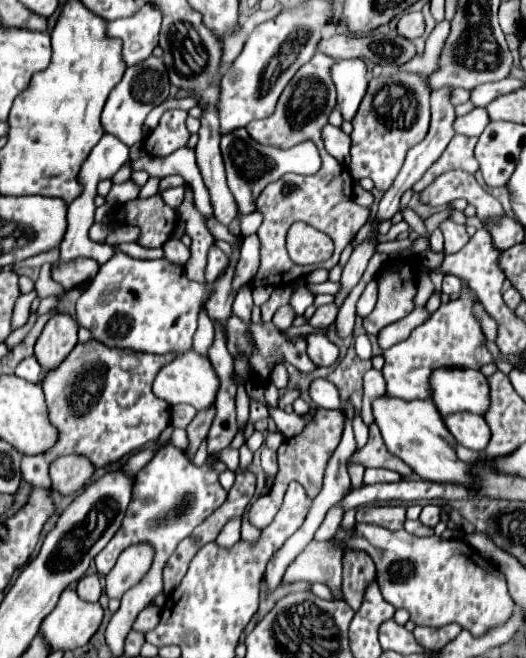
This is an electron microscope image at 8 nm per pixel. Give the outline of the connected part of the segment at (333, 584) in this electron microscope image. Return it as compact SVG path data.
M337 540L311 542L285 570L283 584L291 584L297 580L323 582L327 584L335 598L343 598L341 594L341 556L343 544Z

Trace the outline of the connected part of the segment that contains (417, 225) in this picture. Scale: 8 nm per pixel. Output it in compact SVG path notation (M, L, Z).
M409 206L403 208L401 214L403 214L403 220L405 220L417 234L425 234L425 224L423 224L423 220L421 220Z

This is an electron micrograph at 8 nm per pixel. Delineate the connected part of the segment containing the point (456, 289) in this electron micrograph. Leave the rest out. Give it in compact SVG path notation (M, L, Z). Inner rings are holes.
M447 274L443 278L443 292L445 294L459 294L461 292L461 278L457 278L453 274Z

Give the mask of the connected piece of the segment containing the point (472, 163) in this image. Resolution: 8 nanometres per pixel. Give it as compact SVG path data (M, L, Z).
M453 136L453 140L449 142L447 150L441 154L441 158L427 170L427 174L413 184L415 192L421 192L427 188L427 184L431 184L439 174L445 174L449 170L467 170L467 172L475 172L479 168L475 156L473 156L473 148L477 144L477 138L469 138L469 136Z

